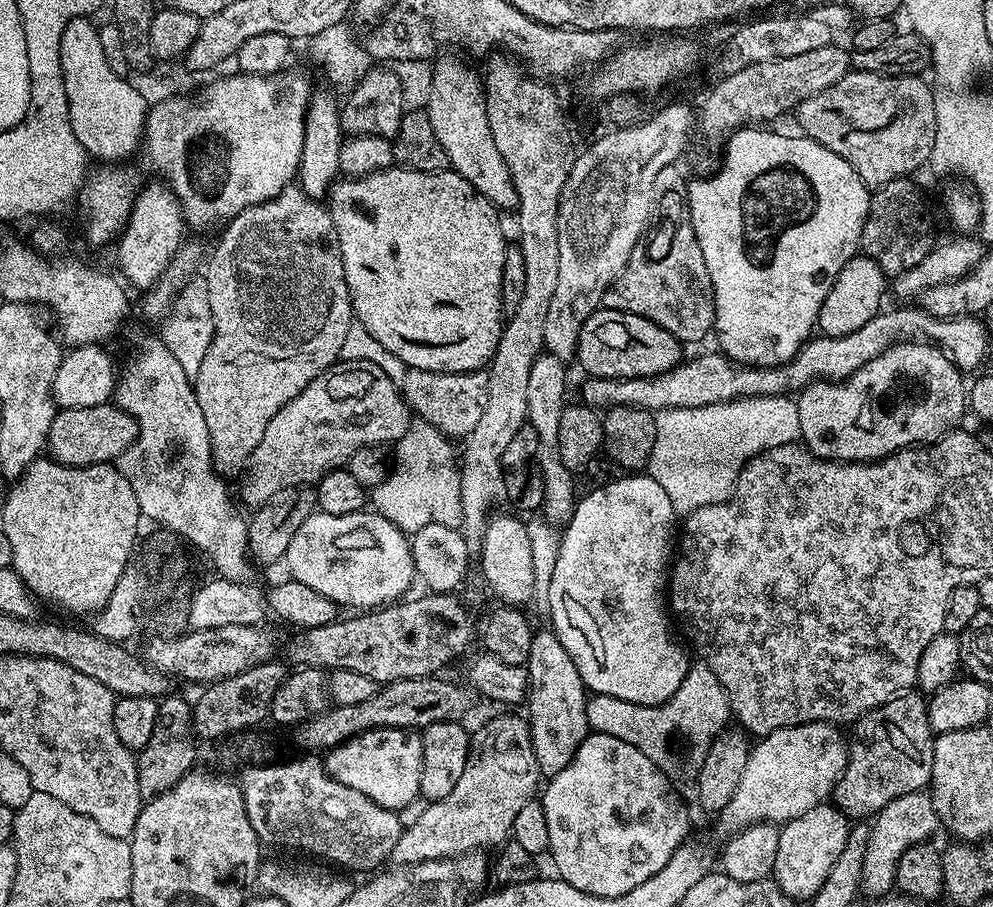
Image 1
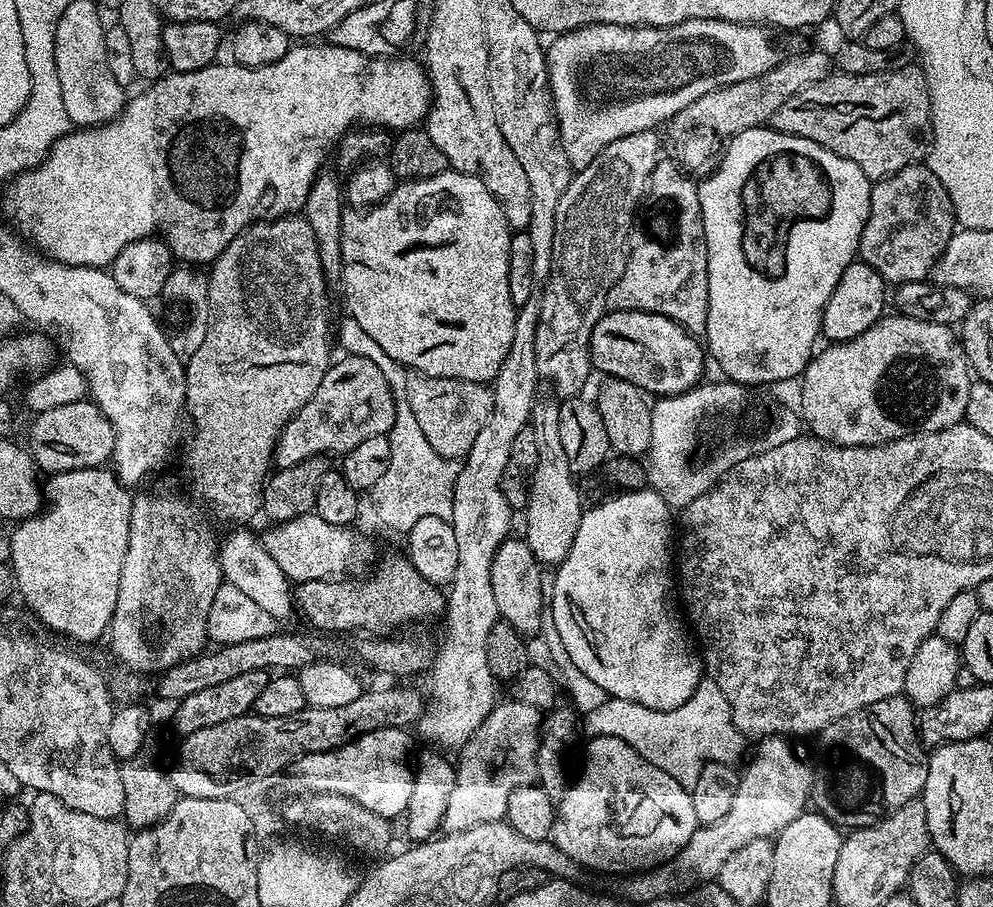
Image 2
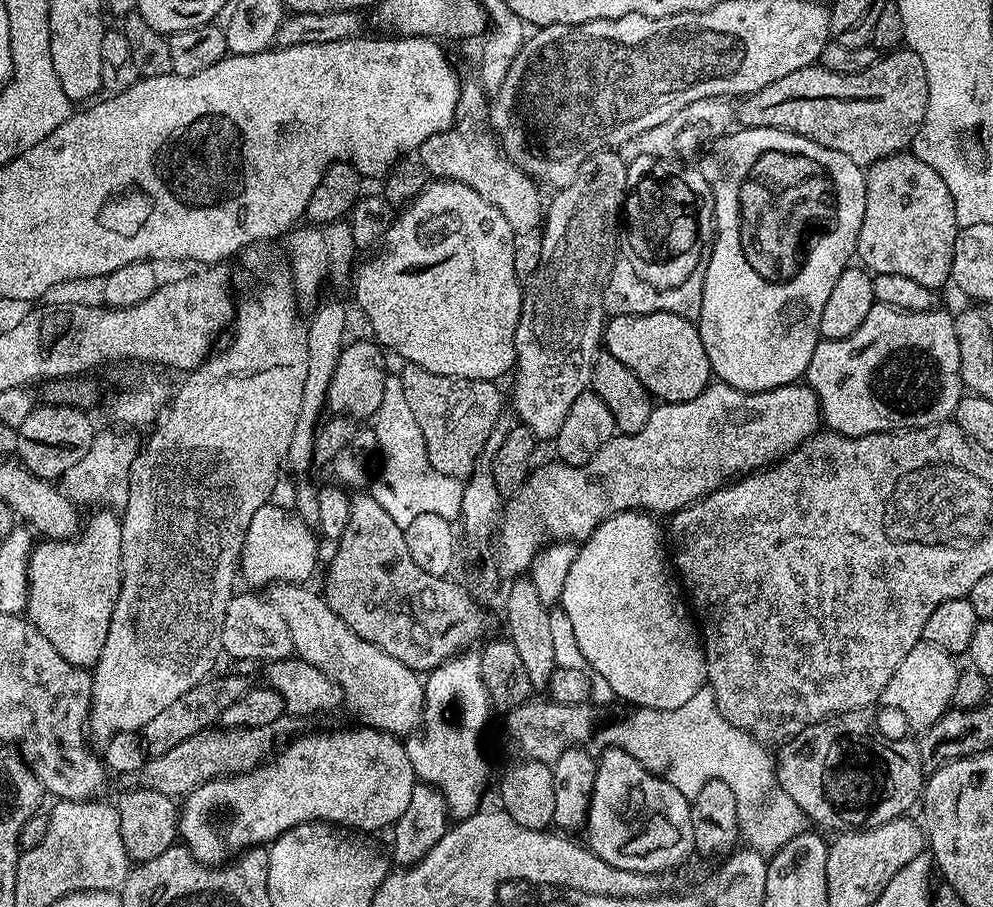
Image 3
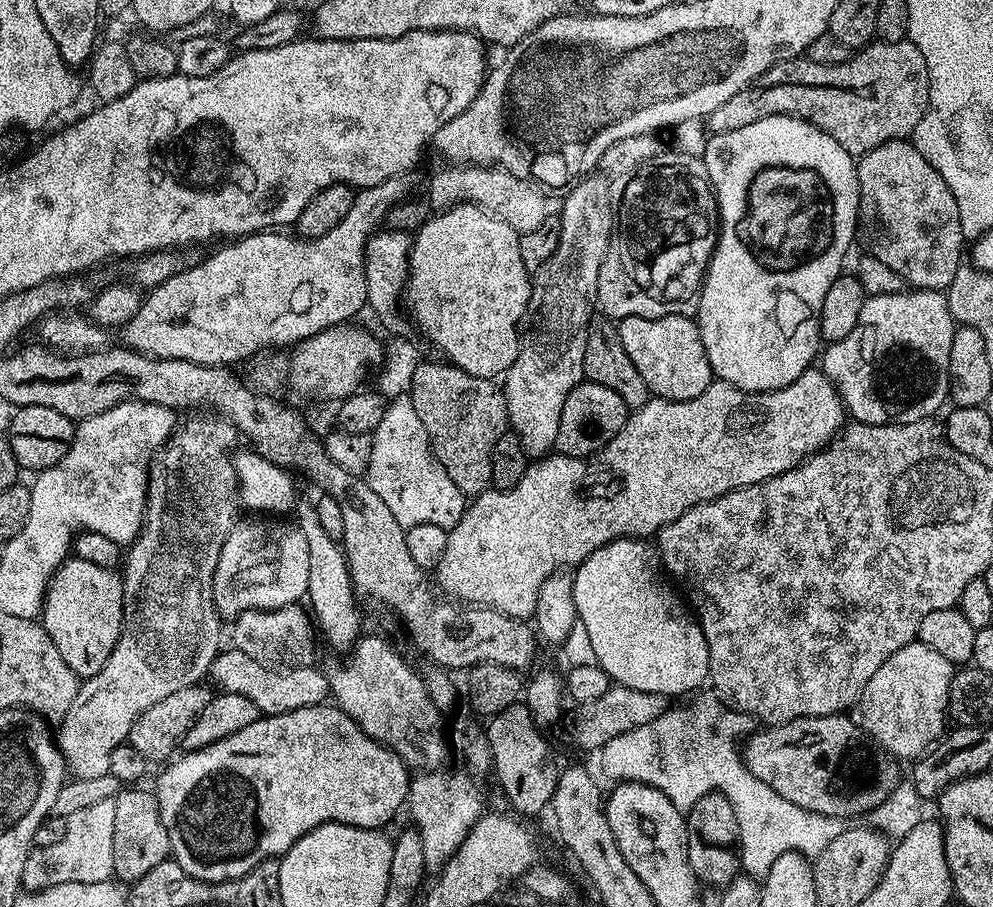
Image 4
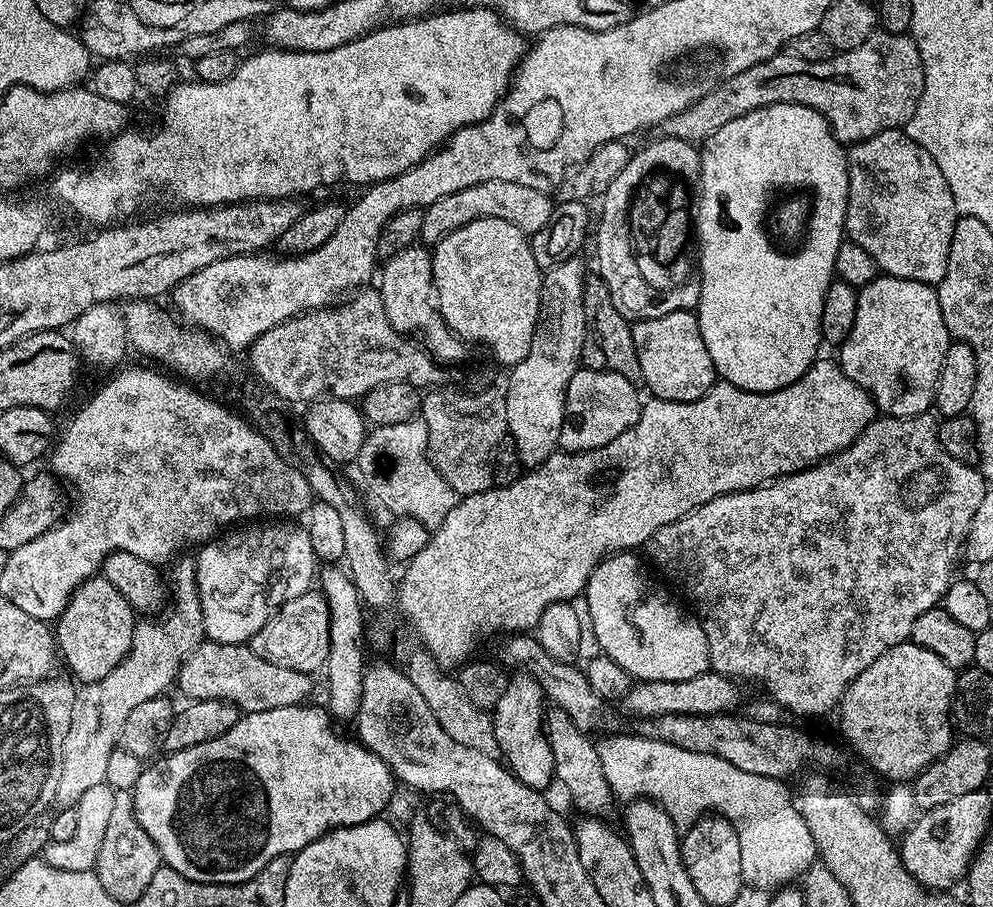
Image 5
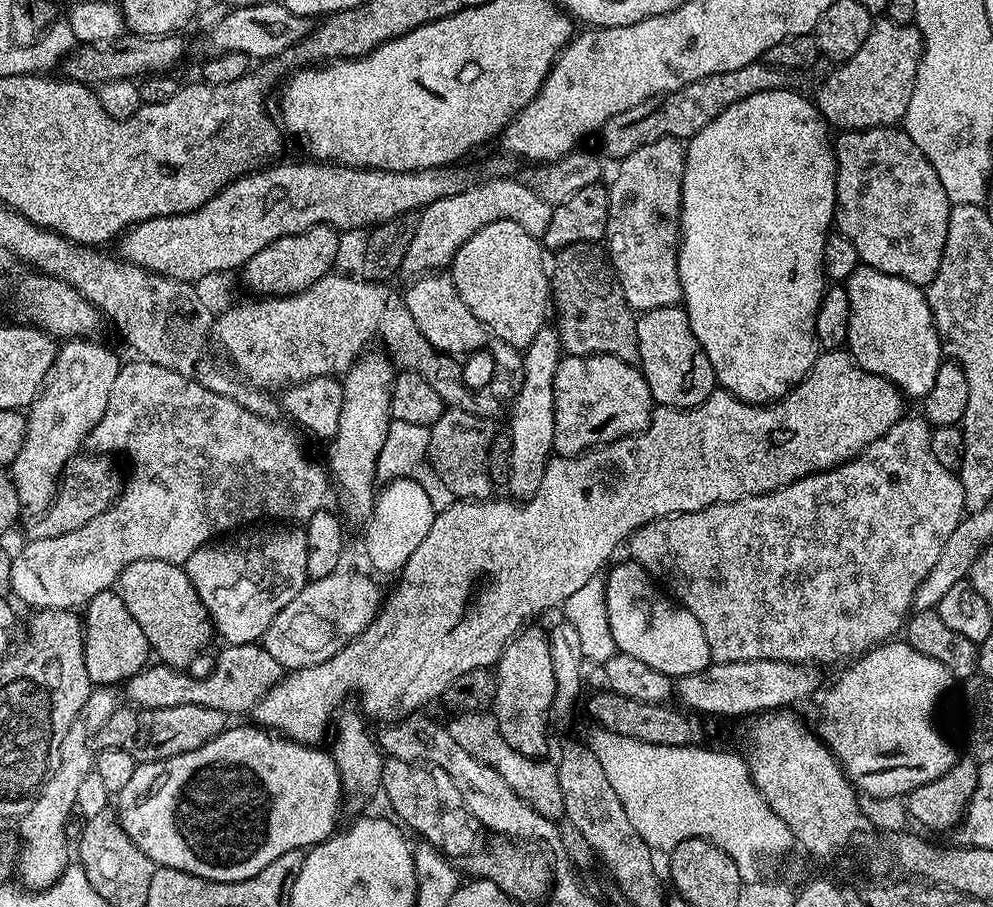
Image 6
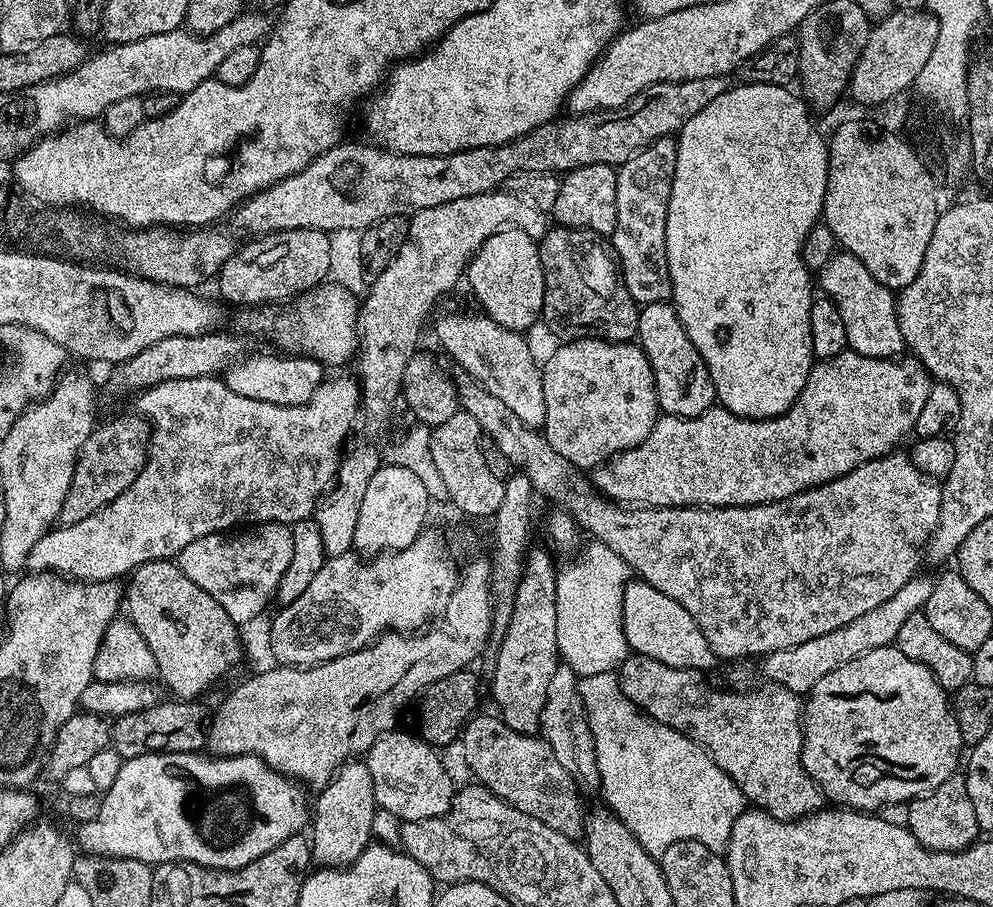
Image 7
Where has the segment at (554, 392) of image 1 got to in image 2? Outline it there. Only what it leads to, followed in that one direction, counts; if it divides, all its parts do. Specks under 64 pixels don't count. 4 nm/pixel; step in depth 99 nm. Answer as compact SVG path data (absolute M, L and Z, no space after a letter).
M537 399L532 407L530 426L534 430L534 443L538 445L538 466L534 466L528 507L522 513L523 539L528 541L534 558L542 566L559 566L564 561L574 542L574 534L578 534L582 515L580 492L576 489L577 477L566 462L566 450L563 449L562 438L558 434L560 404L555 399L552 400Z

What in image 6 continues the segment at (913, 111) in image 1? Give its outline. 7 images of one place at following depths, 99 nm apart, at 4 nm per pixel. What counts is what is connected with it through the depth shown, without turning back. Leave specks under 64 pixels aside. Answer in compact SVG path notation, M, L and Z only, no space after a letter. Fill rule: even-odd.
M887 18L877 19L870 34L866 34L866 42L858 46L858 54L837 63L833 67L836 69L821 82L814 95L816 108L833 129L845 132L899 125L906 106L910 106L914 78L923 55L924 40L915 26L895 24ZM757 62L738 70L730 70L726 74L710 74L698 82L690 82L690 86L682 86L678 91L668 93L663 98L642 102L604 123L598 133L598 139L604 143L603 155L613 156L613 161L619 162L634 154L634 150L650 146L650 142L658 142L667 136L671 136L673 140L687 141L734 102L742 102L742 98L750 98L750 94L758 94L762 90L785 87L784 76L781 69L774 68L767 62Z

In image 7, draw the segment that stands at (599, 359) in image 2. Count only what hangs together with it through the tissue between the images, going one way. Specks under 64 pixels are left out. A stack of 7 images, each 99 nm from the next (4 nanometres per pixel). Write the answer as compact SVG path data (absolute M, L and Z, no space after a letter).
M654 302L639 309L638 330L640 348L650 362L656 387L656 403L665 416L697 416L713 407L716 400L714 382L708 373L702 354L690 342L690 334L682 326L671 302Z

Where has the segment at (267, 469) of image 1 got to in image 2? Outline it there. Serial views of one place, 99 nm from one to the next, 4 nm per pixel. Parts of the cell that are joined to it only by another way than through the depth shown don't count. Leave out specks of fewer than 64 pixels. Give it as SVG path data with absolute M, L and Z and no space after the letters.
M345 355L343 359L329 367L322 382L318 382L318 390L314 390L314 398L280 431L274 453L276 468L289 468L311 456L349 452L366 438L387 436L394 426L396 403L382 370L374 362L366 362L366 358Z

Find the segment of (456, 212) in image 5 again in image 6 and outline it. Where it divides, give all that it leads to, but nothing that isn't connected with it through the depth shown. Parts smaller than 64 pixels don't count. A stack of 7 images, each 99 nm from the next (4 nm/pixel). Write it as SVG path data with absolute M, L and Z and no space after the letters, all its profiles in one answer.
M488 178L485 179L485 184L473 183L465 188L462 194L442 198L431 204L430 207L423 209L419 213L418 231L414 233L414 239L410 241L410 250L406 250L403 271L405 273L416 272L412 274L428 274L433 270L447 269L451 265L454 254L462 246L462 242L466 242L474 234L478 234L478 230L482 230L482 226L490 226L490 222L513 220L518 222L518 226L522 226L522 230L526 230L526 234L537 238L543 237L546 226L550 226L553 205L542 202L542 198L538 198L538 194L534 194L534 190L530 190L527 183L520 181L519 184L518 181L512 179Z

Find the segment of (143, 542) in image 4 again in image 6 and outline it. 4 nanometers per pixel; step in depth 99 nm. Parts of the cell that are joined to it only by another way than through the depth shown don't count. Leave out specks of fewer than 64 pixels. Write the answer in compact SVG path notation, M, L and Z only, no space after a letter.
M97 687L86 698L82 710L76 720L66 730L66 738L62 738L62 750L58 754L58 766L31 801L27 812L19 817L20 832L18 831L18 855L16 858L15 875L27 889L40 891L49 888L58 882L65 868L69 867L68 852L70 856L70 840L67 836L67 826L70 823L71 812L76 808L78 798L78 785L86 774L94 771L94 748L88 743L93 743L94 737L100 728L110 718L110 714L118 706L118 700L111 687Z

